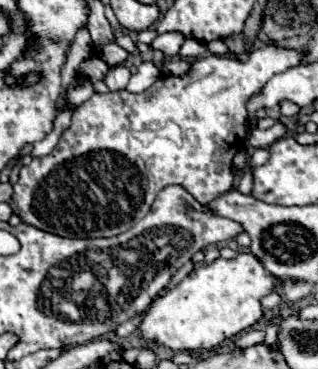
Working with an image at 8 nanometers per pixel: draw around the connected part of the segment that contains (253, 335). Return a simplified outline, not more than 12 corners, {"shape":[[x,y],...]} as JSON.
{"shape":[[264,330],[244,332],[234,346],[244,350],[262,342]]}

